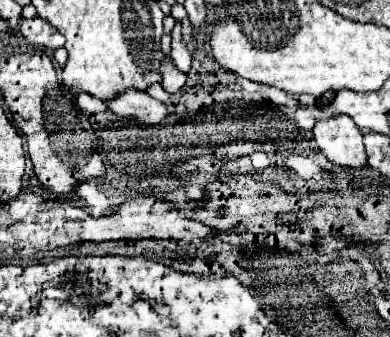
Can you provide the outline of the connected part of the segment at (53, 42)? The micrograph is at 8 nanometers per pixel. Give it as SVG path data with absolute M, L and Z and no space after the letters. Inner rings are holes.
M34 17L34 19L20 19L20 33L26 37L28 43L32 43L34 47L48 47L48 49L58 49L64 47L64 39L62 33L54 31L54 27L42 19L42 17Z

